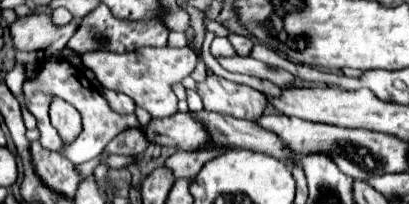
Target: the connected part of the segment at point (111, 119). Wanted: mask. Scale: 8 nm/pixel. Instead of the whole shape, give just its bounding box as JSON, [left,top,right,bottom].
[24,60,140,164]

